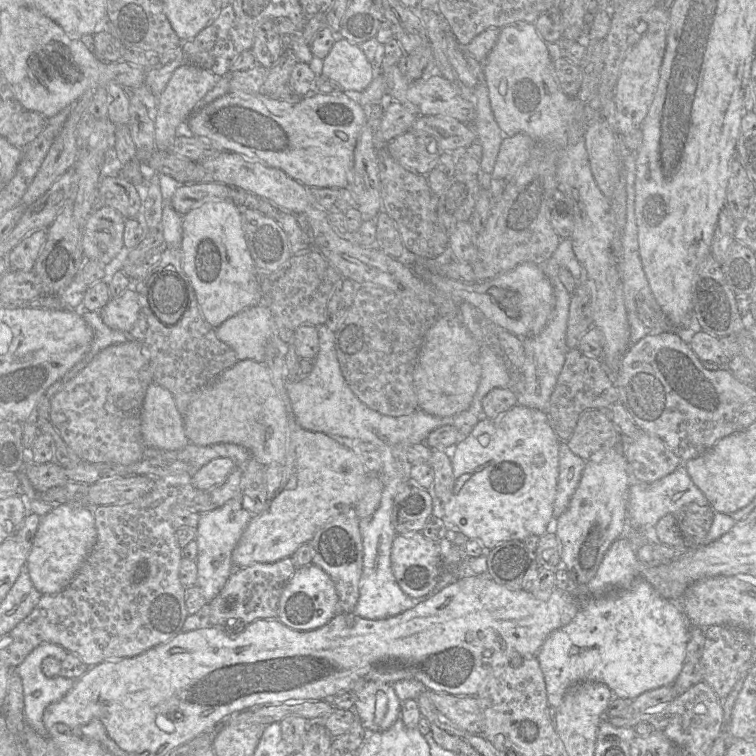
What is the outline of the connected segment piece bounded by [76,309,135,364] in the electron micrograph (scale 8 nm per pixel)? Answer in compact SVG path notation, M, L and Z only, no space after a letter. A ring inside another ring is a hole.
M83 309L76 311L81 312L83 319L93 330L93 340L91 346L84 355L84 357L87 357L87 364L102 349L114 344L124 343L129 340L135 340L130 332L114 330L104 324L99 315L99 312L87 311Z

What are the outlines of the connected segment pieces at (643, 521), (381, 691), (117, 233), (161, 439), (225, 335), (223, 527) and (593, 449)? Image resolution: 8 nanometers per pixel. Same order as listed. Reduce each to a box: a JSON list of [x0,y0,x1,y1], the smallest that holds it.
[[627,465,710,542],[352,681,401,733],[82,206,125,262],[141,382,190,450],[216,305,275,363],[196,498,252,608],[566,409,622,461]]

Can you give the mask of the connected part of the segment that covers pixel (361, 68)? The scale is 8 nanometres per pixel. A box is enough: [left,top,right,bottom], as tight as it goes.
[316,37,373,92]

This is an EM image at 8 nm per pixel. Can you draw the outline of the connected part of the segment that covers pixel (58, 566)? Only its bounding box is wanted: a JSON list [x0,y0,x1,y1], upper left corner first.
[26,503,97,595]

